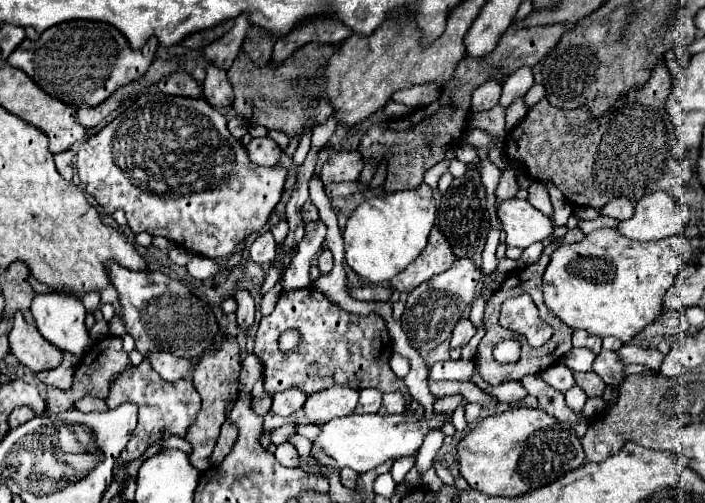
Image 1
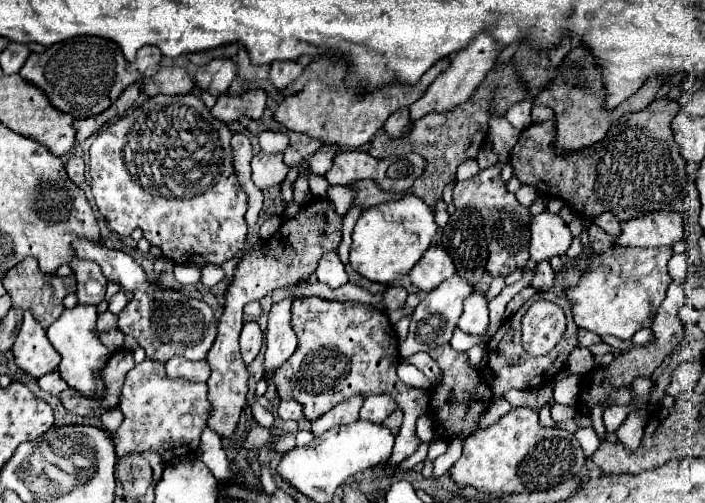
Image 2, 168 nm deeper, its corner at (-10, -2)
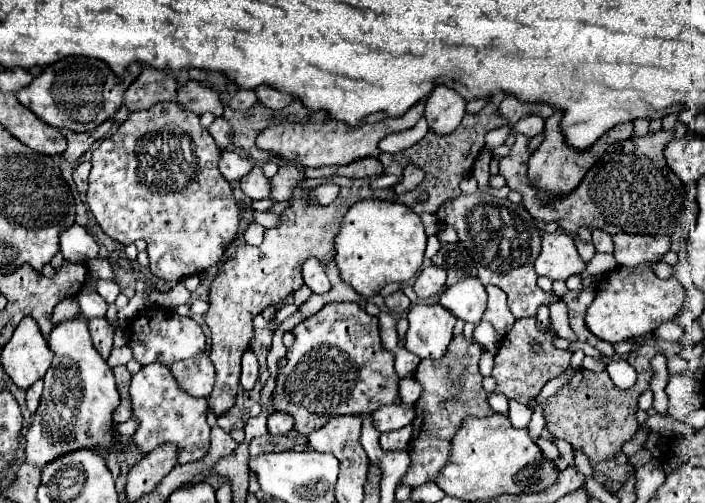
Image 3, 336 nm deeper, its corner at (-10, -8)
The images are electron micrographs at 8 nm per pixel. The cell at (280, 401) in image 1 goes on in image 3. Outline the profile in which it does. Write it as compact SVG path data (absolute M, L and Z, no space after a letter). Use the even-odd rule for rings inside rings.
M271 413L269 421L267 421L267 431L271 435L287 435L293 429L293 417L287 413Z

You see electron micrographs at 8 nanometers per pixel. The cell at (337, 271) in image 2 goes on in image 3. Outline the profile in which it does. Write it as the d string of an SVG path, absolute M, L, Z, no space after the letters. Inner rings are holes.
M307 259L305 261L305 265L303 265L303 281L315 295L323 295L323 293L327 293L331 289L329 277L325 275L325 269L317 259Z

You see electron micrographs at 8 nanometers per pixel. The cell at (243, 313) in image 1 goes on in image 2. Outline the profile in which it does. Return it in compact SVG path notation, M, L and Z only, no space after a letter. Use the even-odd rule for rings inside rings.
M247 321L241 331L241 357L245 363L251 363L263 345L263 331L257 321Z

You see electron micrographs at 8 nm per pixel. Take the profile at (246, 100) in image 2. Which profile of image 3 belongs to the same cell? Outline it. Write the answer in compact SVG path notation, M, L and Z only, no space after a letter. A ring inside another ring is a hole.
M223 117L213 121L213 125L209 127L209 133L211 133L211 137L215 139L215 143L221 151L225 151L227 145L231 143L231 125Z

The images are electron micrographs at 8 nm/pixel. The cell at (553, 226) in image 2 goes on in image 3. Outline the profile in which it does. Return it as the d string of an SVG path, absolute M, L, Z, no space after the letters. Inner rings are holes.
M563 231L543 233L541 255L535 261L537 275L549 277L551 281L567 281L571 275L581 275L587 263L579 257L573 237Z

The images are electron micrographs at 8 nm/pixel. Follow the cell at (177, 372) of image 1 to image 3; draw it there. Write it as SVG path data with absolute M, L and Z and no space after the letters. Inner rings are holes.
M199 353L193 359L175 361L171 365L171 373L175 375L175 381L187 395L191 397L209 397L215 385L215 369L209 359L209 355Z

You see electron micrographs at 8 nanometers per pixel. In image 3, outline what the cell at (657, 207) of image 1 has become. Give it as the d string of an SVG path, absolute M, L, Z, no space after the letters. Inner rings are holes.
M619 233L613 237L615 259L621 267L637 267L641 263L655 263L669 251L669 237L651 237L651 235L627 235Z

